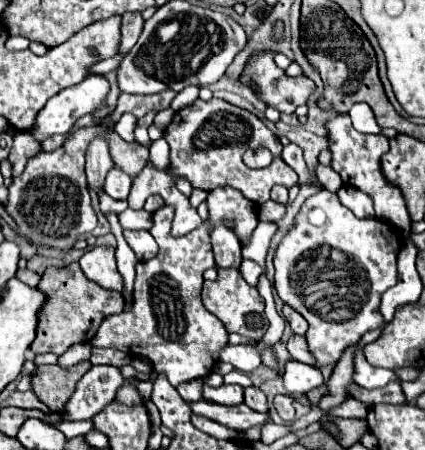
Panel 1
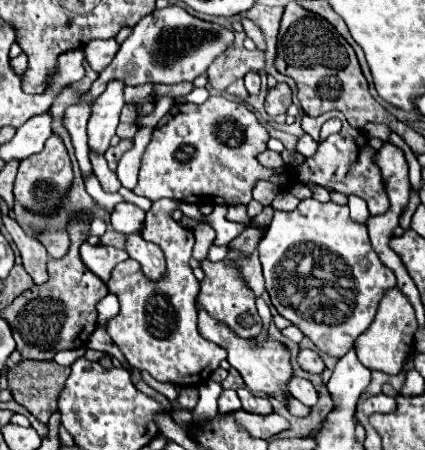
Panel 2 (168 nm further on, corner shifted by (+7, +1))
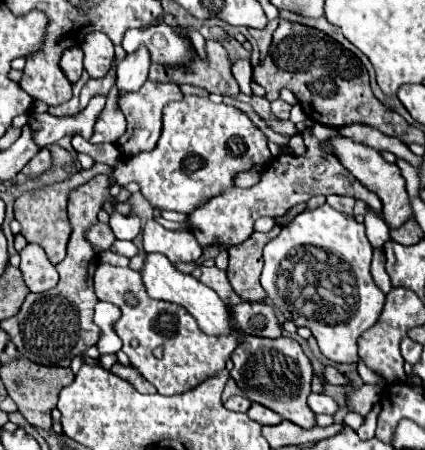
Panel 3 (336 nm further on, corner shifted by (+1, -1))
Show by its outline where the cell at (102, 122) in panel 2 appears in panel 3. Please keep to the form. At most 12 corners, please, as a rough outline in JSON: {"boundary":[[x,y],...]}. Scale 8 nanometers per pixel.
{"boundary":[[150,52],[128,54],[116,66],[120,92],[134,92],[148,80]]}

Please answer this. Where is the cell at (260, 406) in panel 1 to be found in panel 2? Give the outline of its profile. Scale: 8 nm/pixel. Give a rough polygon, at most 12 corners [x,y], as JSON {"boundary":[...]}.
{"boundary":[[240,388],[242,408],[252,414],[270,414],[272,404],[266,396],[254,396]]}

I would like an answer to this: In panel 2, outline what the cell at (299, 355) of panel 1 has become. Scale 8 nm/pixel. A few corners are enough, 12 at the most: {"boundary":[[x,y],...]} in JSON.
{"boundary":[[300,350],[296,360],[306,372],[320,374],[322,358],[314,350]]}

